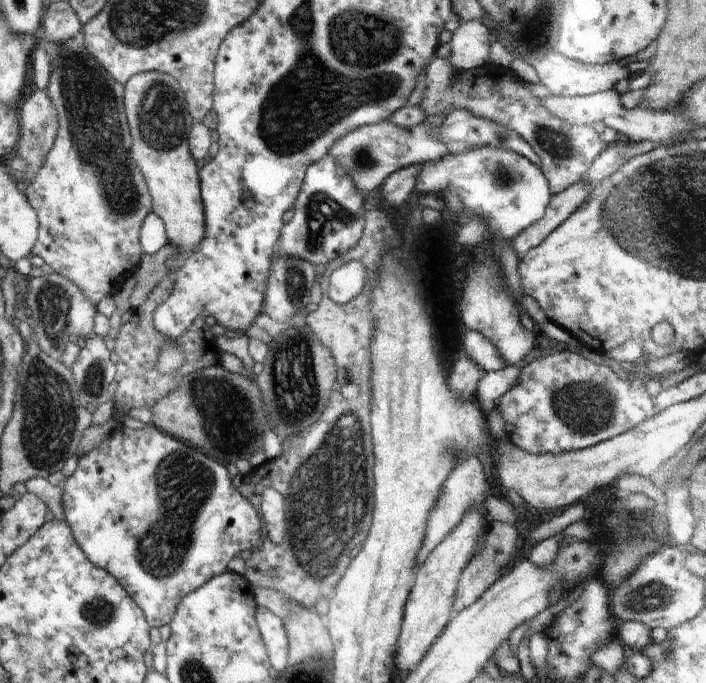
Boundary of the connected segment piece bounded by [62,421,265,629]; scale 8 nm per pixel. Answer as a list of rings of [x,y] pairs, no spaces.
[[[117,421],[112,434],[101,442],[101,444],[79,459],[78,468],[72,476],[66,480],[63,490],[62,501],[63,510],[66,515],[66,524],[71,528],[76,542],[85,555],[100,568],[107,570],[113,577],[121,582],[127,590],[132,600],[142,609],[146,622],[152,629],[159,629],[161,626],[168,625],[172,620],[180,600],[188,593],[198,590],[205,582],[211,578],[222,574],[228,570],[228,562],[240,554],[242,550],[255,551],[261,546],[261,538],[264,536],[264,525],[259,516],[259,512],[246,497],[232,485],[232,477],[226,465],[204,456],[195,447],[166,434],[158,427],[147,424],[146,428],[132,429]]]

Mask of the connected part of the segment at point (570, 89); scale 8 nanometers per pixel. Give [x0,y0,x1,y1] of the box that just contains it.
[525,50,633,97]

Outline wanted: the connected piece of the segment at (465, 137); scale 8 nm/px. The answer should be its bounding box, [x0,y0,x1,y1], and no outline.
[439,108,541,168]

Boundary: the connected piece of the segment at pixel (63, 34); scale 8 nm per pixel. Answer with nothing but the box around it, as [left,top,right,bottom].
[44,2,81,42]

